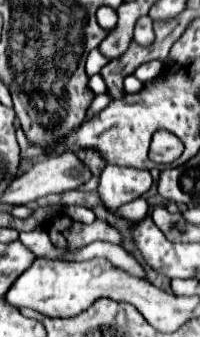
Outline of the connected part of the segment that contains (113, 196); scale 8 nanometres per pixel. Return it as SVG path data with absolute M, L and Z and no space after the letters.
M106 165L100 173L98 193L106 207L106 211L114 217L116 211L130 203L134 197L144 195L152 187L152 175L146 169L136 167L120 167L120 165Z

